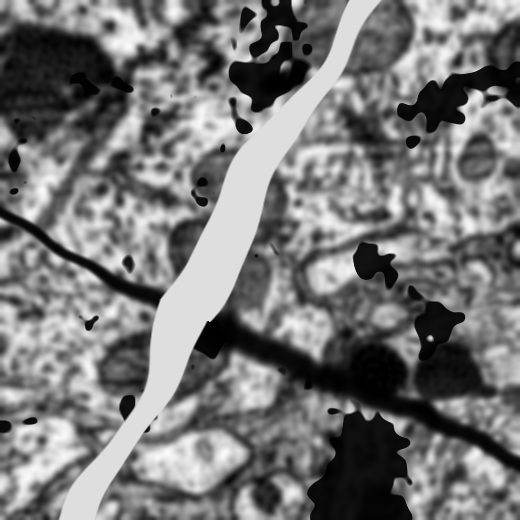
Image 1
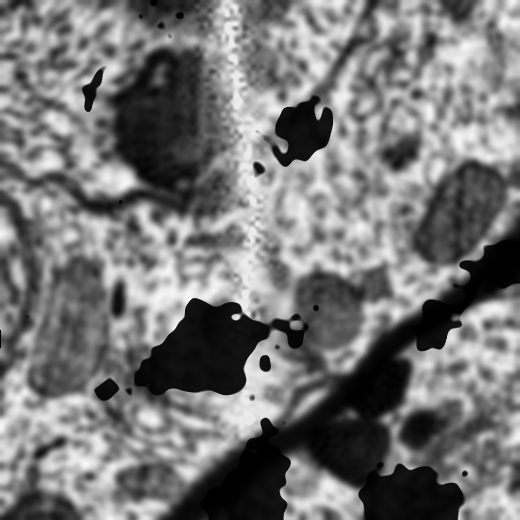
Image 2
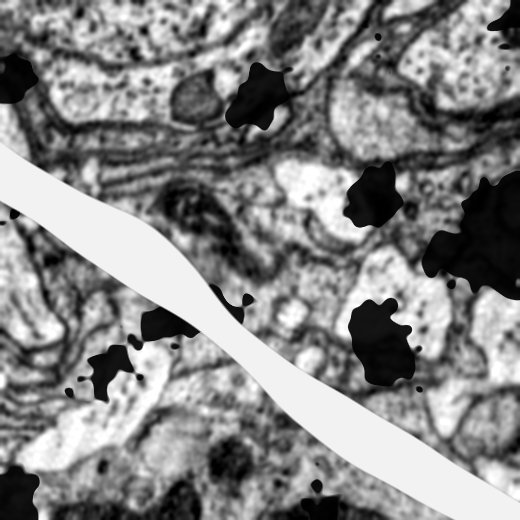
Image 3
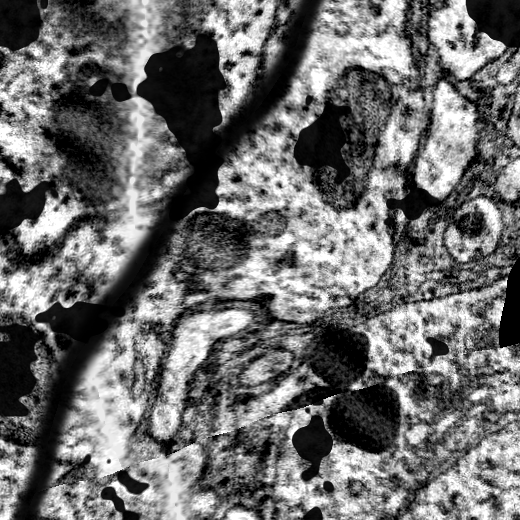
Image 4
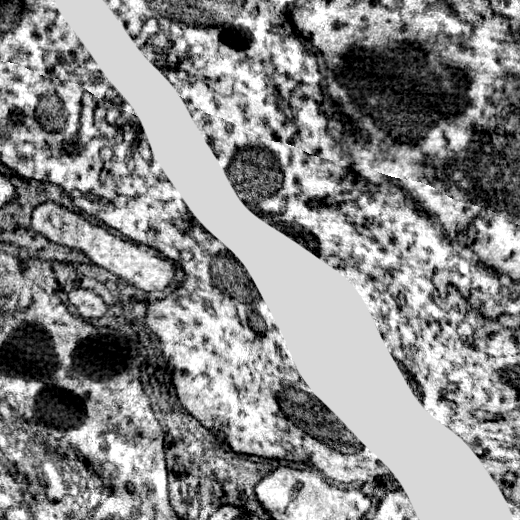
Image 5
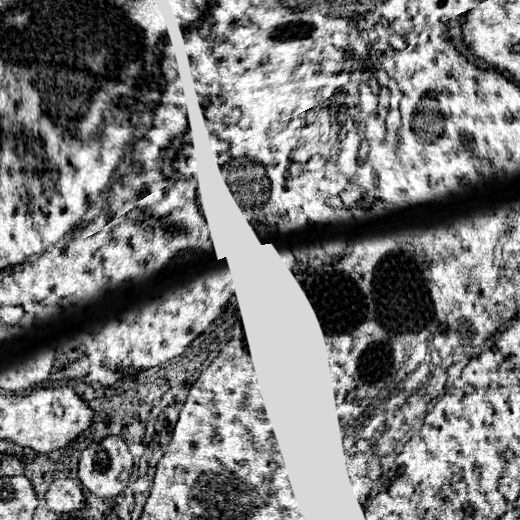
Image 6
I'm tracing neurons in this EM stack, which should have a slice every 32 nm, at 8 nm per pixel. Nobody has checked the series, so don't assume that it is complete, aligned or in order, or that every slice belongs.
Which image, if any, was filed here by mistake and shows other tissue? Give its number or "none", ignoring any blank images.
3

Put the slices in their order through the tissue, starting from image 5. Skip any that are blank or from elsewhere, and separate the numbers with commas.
5, 1, 6, 2, 4

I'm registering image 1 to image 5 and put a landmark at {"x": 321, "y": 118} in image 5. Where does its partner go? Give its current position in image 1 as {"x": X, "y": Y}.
{"x": 116, "y": 120}

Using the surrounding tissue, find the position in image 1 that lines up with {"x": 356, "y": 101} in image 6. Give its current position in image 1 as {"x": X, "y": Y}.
{"x": 400, "y": 146}

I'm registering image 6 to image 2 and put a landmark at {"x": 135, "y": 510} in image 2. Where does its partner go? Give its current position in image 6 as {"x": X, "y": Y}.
{"x": 459, "y": 110}

